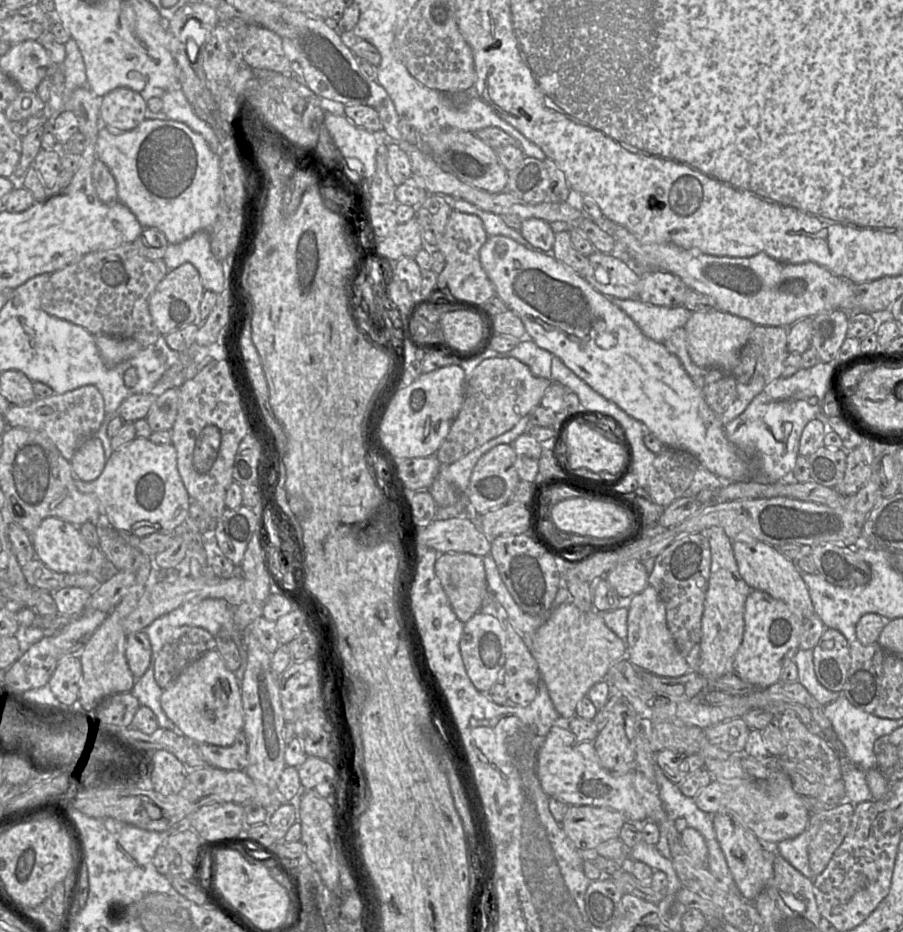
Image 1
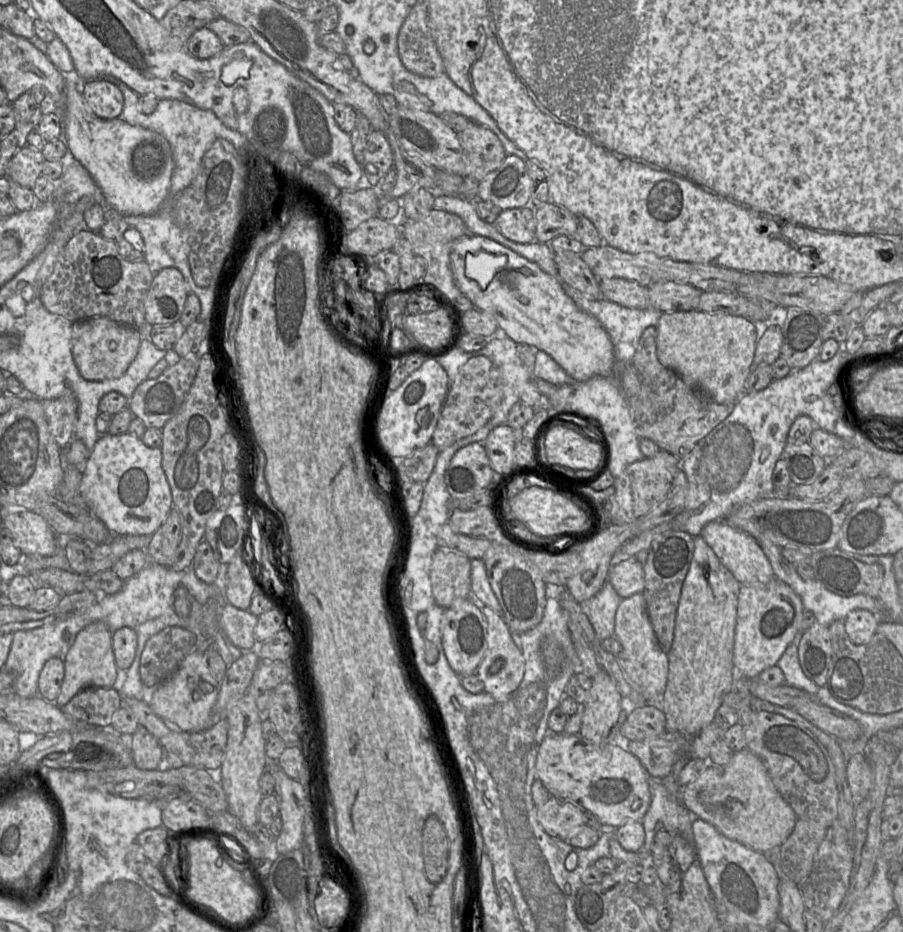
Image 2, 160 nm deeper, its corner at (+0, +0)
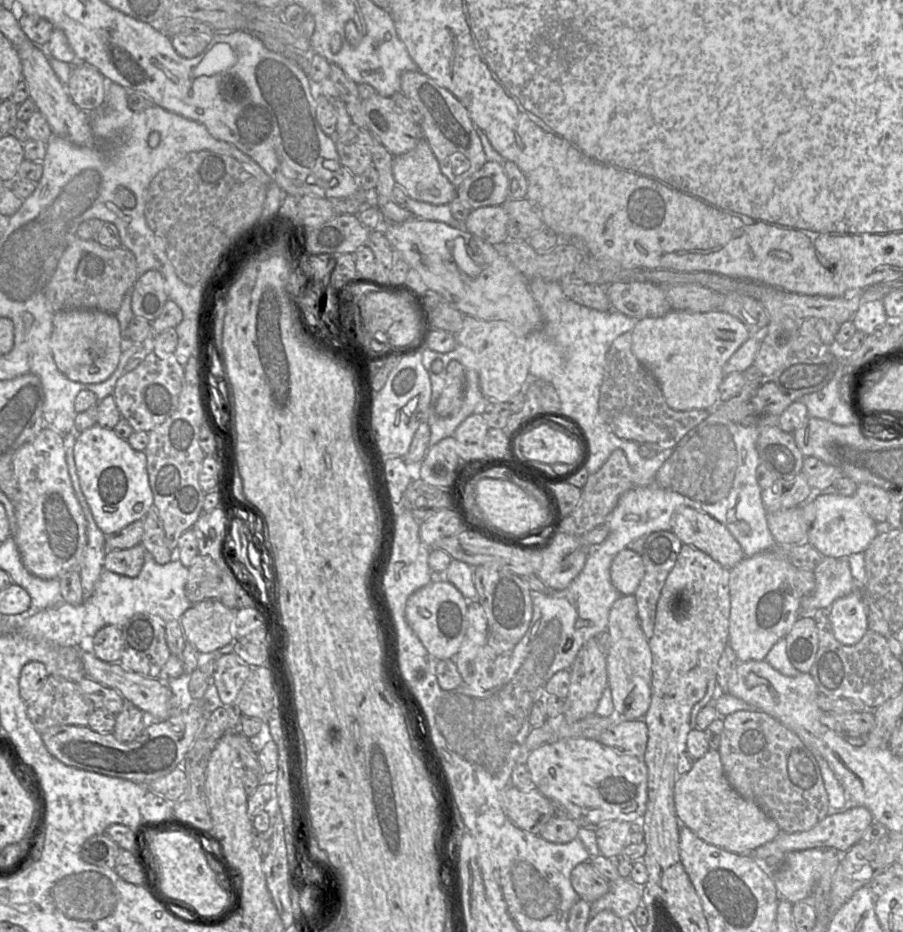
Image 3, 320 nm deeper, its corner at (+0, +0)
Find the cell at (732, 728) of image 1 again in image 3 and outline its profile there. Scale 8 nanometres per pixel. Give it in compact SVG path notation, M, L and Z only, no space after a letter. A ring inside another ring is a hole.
M625 720L604 731L597 739L619 754L644 759L648 729L643 720Z

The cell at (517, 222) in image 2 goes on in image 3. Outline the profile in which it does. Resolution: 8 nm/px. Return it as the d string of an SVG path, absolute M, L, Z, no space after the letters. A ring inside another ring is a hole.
M487 206L471 211L464 222L464 229L483 241L495 245L509 239L508 214L500 206Z

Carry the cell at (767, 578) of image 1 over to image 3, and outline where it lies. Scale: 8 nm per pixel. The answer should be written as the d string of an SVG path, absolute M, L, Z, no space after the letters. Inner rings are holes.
M679 507L672 515L670 530L683 544L703 551L726 569L732 569L745 558L729 530L705 512Z

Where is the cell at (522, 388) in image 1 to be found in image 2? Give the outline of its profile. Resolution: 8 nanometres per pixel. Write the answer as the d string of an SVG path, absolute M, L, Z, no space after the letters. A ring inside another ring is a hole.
M485 356L470 358L450 384L431 443L440 452L458 440L474 434L493 416L502 397L502 378L498 368Z

